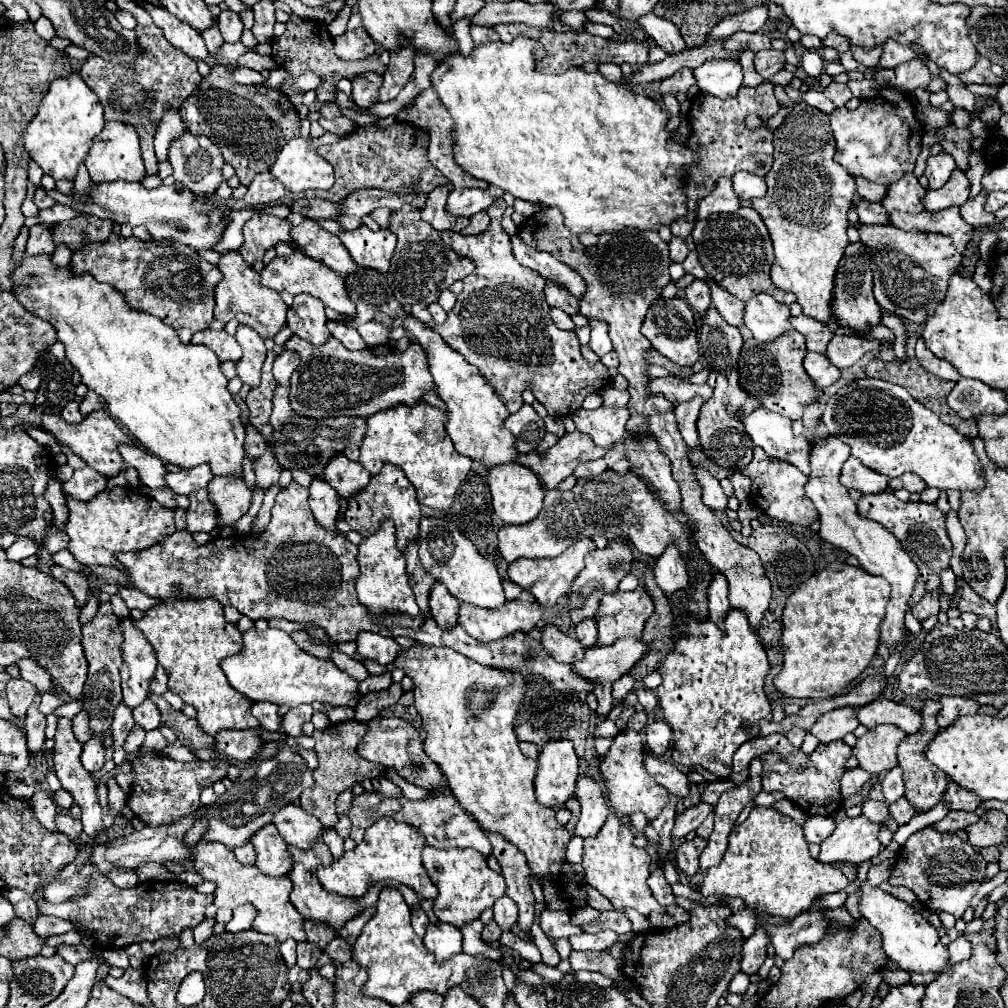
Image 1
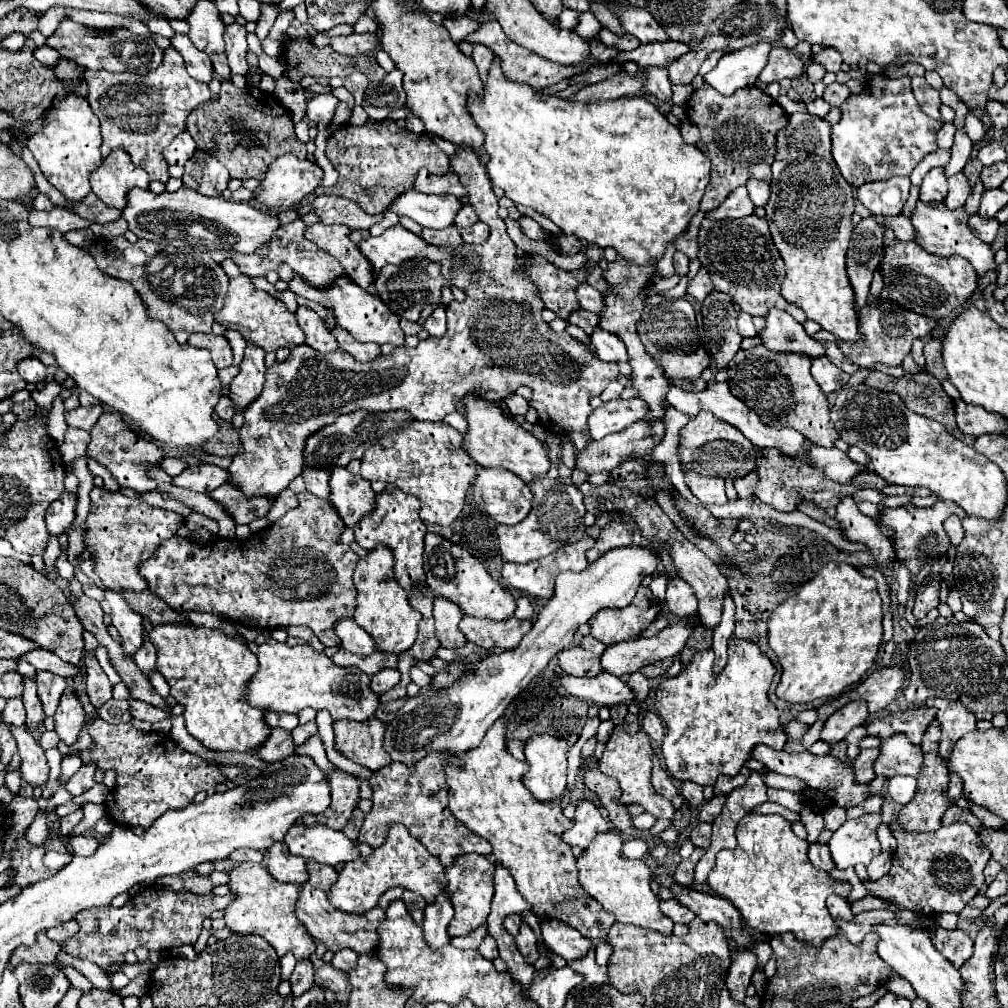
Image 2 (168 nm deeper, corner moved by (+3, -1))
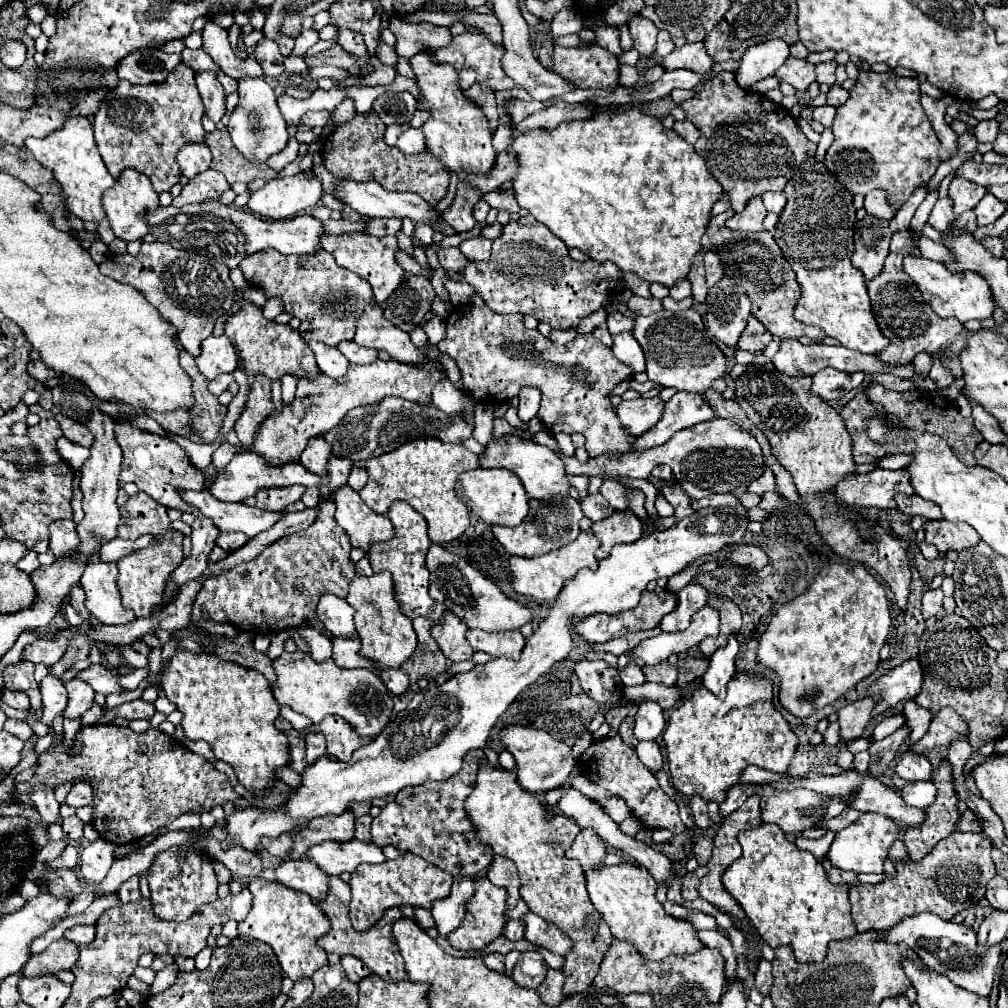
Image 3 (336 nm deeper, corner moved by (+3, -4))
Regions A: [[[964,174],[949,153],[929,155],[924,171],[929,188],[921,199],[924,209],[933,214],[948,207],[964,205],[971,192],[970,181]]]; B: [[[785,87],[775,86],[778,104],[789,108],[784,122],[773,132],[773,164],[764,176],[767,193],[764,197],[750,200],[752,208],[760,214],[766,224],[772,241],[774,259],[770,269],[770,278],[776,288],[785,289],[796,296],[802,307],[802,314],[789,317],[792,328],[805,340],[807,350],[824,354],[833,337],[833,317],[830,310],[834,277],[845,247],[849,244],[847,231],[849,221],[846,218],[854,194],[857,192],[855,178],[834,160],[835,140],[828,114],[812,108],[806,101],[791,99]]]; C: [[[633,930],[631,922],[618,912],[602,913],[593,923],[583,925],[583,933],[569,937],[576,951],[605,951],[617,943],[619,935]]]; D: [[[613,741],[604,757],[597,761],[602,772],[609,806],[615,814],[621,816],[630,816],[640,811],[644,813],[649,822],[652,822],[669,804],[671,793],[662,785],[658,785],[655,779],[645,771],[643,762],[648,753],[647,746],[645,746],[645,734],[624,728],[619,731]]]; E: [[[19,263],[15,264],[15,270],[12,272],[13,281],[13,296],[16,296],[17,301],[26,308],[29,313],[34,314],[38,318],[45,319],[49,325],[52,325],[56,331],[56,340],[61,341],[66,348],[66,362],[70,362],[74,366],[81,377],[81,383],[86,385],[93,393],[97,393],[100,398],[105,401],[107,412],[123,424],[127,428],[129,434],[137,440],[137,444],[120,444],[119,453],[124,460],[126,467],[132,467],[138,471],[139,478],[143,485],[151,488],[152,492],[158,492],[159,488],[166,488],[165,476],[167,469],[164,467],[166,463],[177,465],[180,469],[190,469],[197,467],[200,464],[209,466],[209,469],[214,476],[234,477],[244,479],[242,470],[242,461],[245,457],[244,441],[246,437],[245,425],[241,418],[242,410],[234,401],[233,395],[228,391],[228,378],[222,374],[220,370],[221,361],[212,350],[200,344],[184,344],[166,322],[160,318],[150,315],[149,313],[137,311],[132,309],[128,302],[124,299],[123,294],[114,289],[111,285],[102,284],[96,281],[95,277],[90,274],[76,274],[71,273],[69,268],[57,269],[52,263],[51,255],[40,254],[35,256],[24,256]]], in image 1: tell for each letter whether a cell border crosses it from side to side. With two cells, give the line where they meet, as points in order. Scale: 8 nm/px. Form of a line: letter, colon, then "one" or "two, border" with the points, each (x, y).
A: two, border (956, 167), (940, 186), (929, 188)
B: two, border (802, 314), (817, 319), (831, 325)
C: two, border (583, 932), (593, 933), (599, 930), (611, 929), (618, 936)
D: one
E: two, border (138, 443), (151, 452), (164, 463)

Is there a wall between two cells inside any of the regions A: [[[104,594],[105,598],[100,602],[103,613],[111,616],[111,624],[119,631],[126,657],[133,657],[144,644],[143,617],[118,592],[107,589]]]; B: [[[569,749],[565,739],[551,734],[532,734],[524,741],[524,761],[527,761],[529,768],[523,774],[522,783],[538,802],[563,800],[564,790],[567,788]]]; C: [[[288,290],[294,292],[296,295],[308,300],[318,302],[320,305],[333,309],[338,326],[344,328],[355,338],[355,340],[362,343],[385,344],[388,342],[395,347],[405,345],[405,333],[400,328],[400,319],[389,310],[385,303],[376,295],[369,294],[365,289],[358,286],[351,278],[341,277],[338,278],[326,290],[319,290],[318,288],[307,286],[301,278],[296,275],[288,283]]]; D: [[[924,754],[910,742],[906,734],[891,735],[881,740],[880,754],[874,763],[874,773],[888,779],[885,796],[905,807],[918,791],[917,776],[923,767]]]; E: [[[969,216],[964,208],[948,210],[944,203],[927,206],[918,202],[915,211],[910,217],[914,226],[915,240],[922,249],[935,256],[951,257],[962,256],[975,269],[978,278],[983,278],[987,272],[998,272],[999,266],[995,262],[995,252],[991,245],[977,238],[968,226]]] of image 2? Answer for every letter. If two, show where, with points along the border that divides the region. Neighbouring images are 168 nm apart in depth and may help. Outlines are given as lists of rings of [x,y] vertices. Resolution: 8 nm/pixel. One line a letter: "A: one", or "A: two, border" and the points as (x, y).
A: one
B: one
C: one
D: two, border (915, 777), (901, 774), (892, 775), (887, 778)
E: one

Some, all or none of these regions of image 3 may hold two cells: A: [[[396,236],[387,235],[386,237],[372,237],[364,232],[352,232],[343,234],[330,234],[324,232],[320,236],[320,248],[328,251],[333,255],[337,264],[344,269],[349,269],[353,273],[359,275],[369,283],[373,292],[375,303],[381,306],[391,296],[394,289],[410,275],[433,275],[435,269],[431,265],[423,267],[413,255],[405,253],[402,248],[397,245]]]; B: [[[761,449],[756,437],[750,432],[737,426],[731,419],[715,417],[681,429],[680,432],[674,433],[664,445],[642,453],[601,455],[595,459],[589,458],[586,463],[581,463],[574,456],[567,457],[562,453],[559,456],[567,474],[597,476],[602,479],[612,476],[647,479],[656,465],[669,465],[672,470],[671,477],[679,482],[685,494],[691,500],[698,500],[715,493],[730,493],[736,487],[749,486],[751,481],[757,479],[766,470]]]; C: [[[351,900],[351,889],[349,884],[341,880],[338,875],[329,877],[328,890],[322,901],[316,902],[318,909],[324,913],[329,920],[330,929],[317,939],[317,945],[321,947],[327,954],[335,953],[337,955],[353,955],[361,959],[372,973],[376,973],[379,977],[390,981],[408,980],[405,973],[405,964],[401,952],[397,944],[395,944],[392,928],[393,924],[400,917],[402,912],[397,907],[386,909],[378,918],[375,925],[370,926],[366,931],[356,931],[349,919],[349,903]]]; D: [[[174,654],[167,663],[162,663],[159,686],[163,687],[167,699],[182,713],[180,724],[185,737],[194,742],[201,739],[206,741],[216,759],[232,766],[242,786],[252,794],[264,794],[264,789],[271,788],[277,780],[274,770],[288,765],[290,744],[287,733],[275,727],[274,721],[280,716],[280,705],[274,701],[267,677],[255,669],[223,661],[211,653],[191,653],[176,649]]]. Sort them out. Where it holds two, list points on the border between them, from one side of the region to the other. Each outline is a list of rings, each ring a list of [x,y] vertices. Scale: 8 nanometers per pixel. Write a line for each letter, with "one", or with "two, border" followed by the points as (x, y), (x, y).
A: two, border (399, 247), (395, 251), (395, 261), (407, 274)
B: one
C: one
D: one

